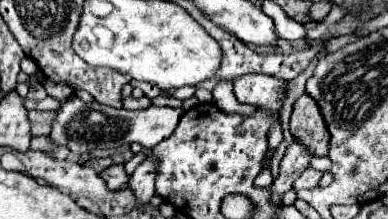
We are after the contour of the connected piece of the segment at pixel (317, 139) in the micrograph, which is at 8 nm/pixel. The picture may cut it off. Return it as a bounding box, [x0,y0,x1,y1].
[290,93,330,155]

